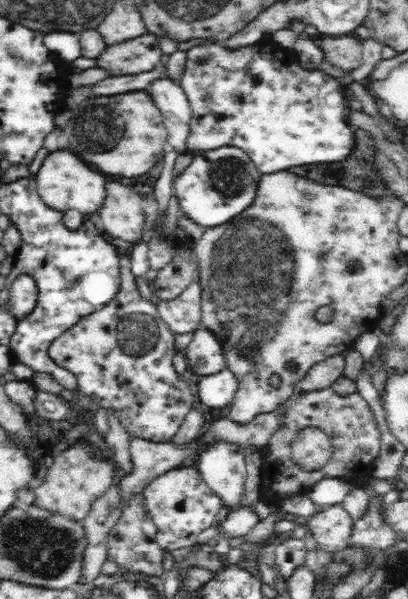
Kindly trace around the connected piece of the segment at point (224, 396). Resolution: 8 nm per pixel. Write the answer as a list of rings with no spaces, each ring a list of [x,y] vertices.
[[[227,368],[213,375],[203,376],[198,384],[199,399],[205,405],[221,409],[227,407],[238,390],[238,379]]]

